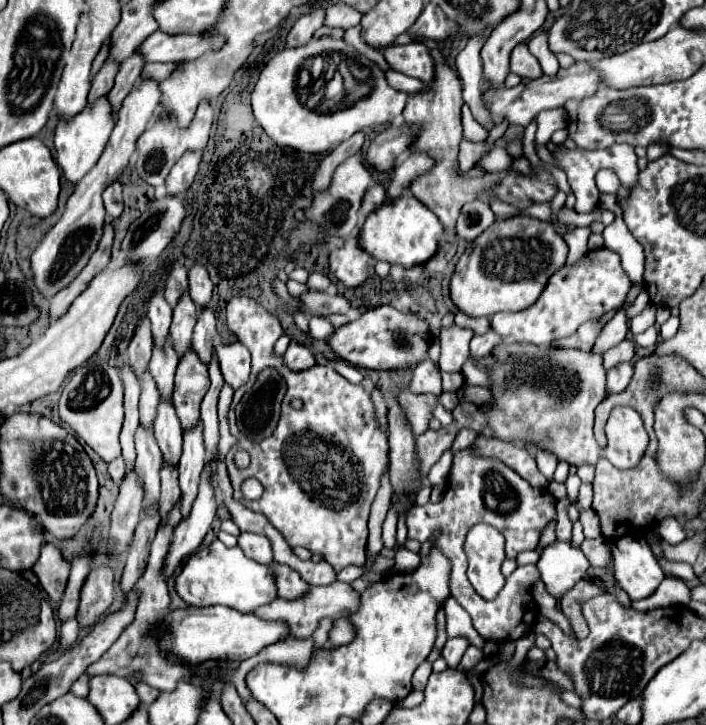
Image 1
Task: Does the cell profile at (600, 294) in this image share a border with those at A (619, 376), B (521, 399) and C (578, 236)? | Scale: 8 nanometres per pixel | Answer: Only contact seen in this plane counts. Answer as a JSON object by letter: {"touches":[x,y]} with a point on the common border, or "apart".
{"A":"apart","B":{"touches":[526,342]},"C":{"touches":[578,258]}}

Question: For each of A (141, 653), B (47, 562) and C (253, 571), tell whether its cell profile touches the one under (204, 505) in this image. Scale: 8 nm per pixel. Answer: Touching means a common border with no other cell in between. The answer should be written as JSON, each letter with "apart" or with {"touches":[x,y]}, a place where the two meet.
{"A":{"touches":[170,546]},"B":"apart","C":{"touches":[192,552]}}

